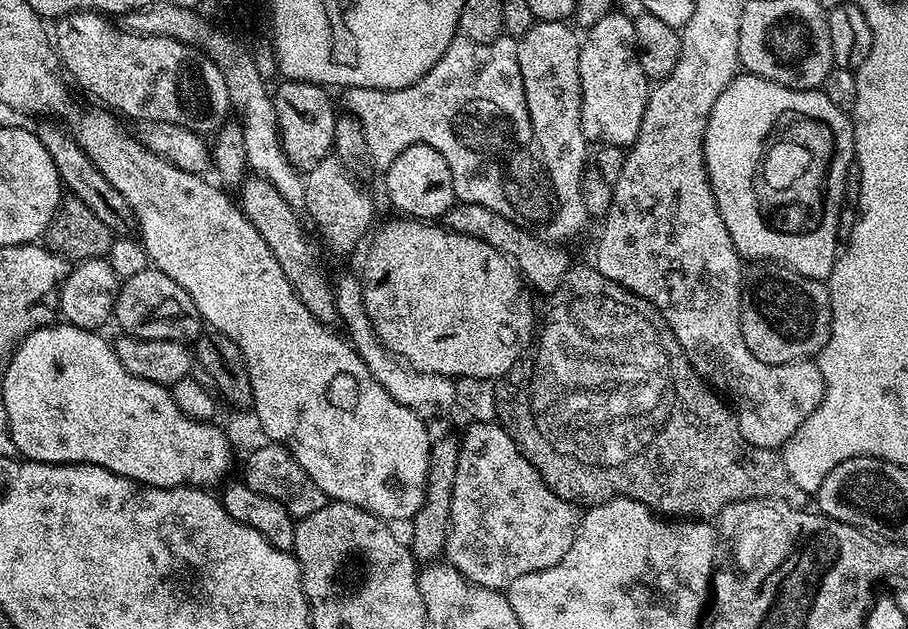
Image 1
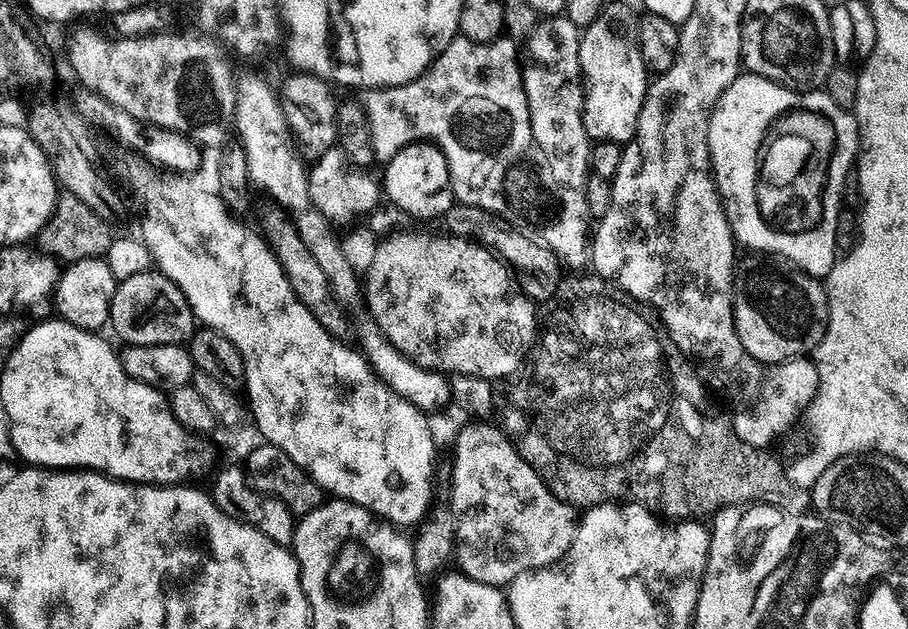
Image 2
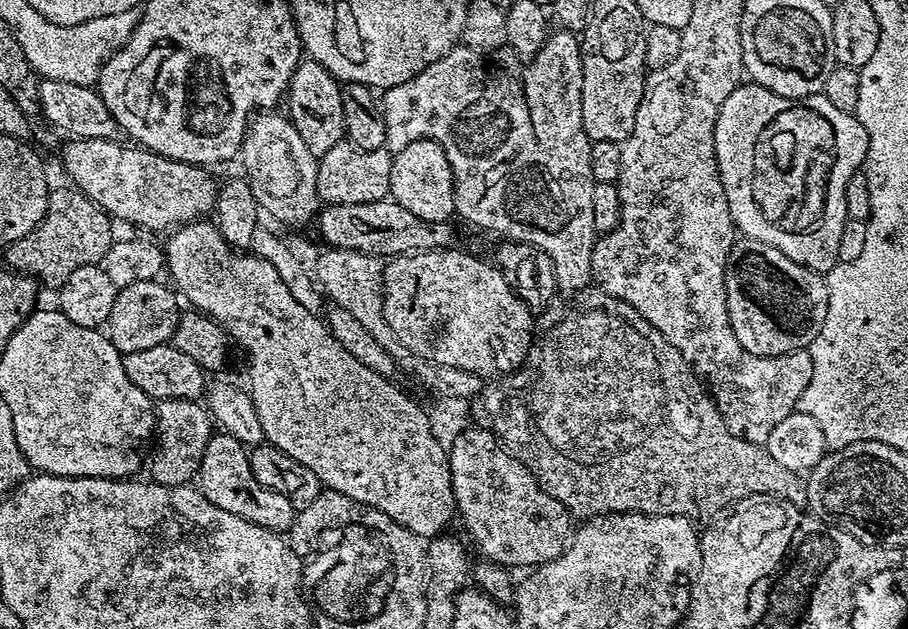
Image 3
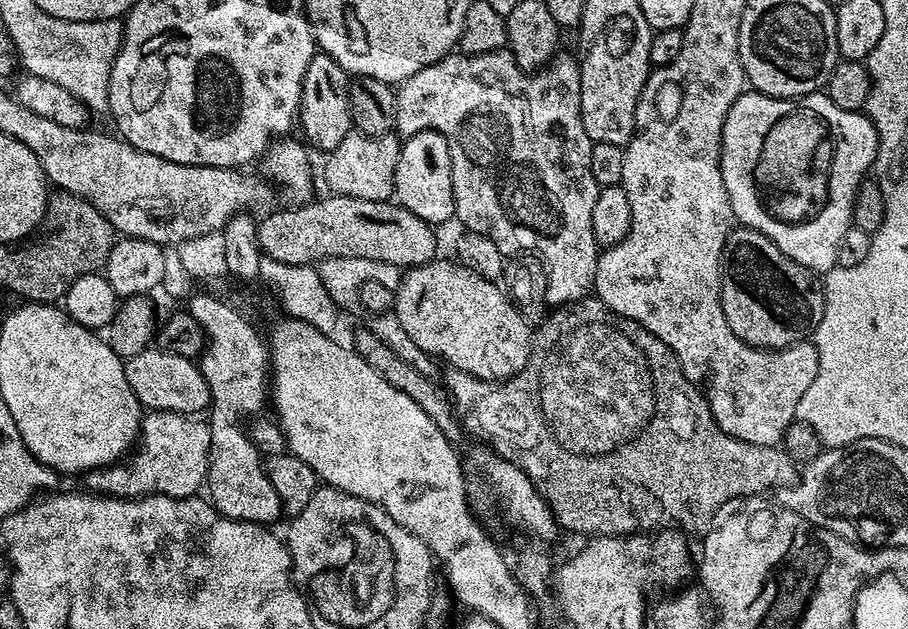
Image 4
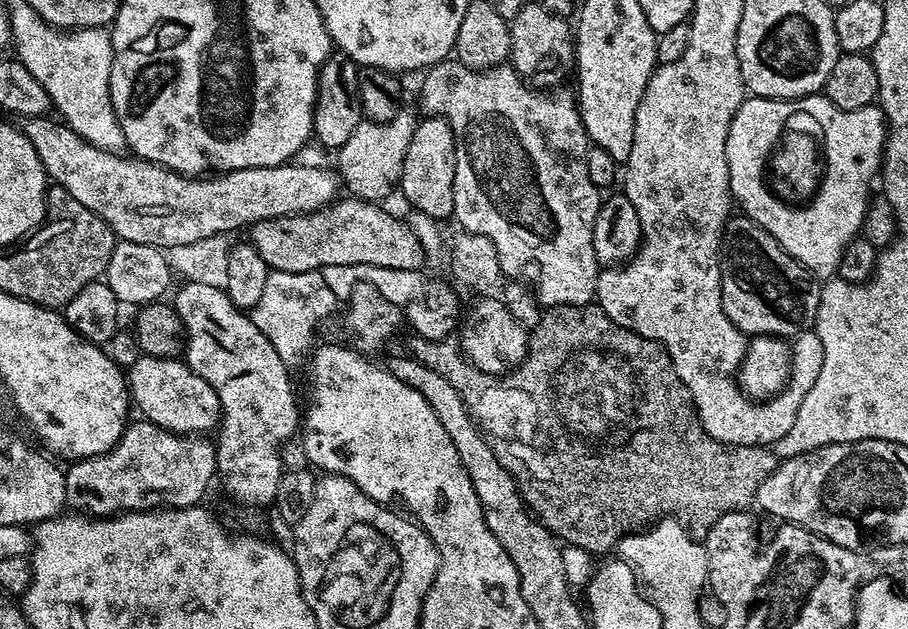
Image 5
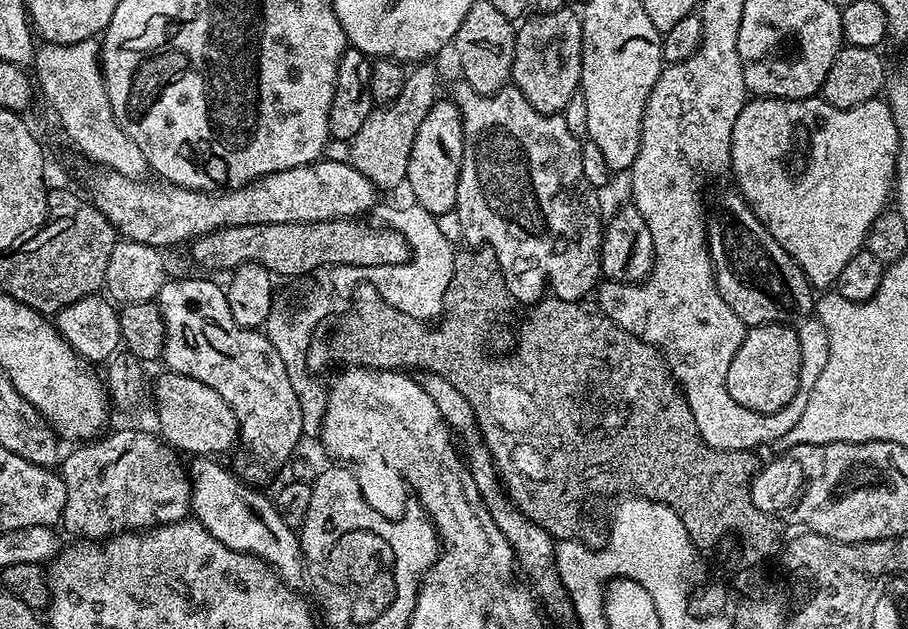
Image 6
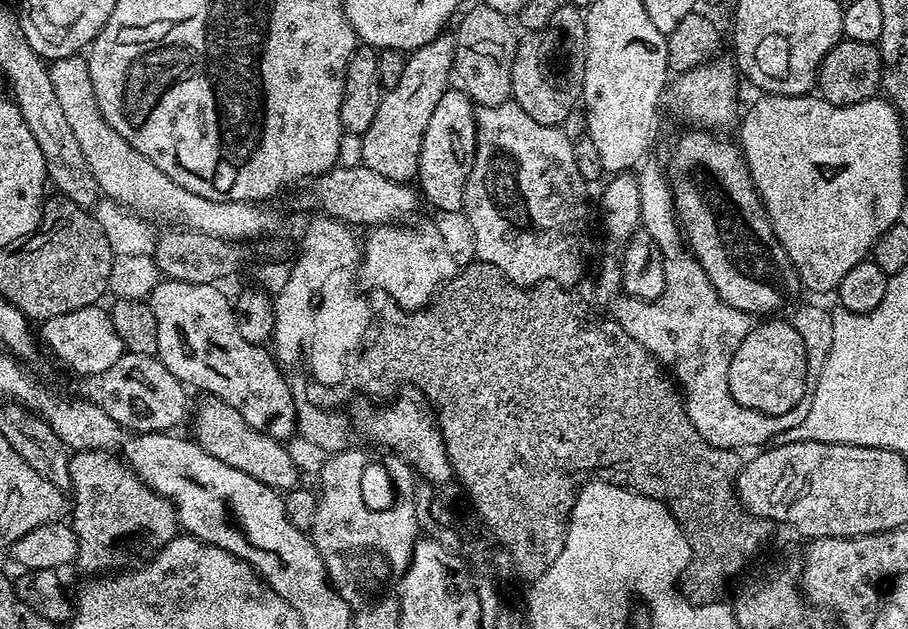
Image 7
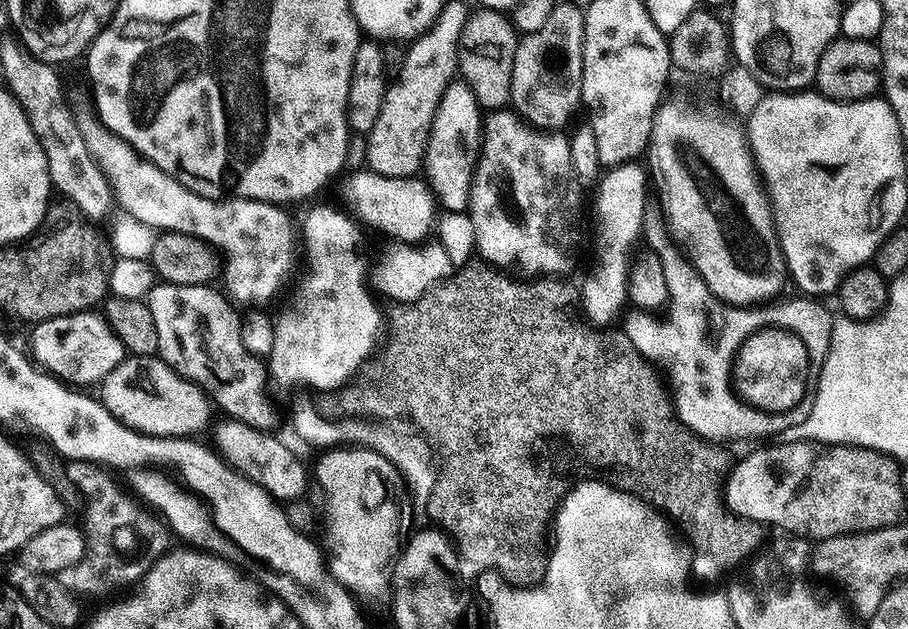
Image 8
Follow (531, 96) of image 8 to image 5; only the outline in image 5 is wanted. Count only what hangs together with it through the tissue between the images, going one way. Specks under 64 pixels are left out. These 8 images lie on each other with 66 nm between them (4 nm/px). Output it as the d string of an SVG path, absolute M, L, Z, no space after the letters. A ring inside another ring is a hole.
M526 2L522 10L510 21L510 50L512 51L510 63L525 84L536 90L552 90L555 84L571 77L576 63L576 45L574 43L574 28L565 17L546 10L543 3Z

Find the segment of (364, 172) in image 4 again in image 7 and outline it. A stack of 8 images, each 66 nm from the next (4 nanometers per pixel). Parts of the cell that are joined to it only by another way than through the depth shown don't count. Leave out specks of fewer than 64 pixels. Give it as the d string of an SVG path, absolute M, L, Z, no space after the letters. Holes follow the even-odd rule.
M441 34L407 57L398 86L387 89L381 95L378 114L374 114L370 130L366 130L364 135L359 137L360 156L364 159L361 160L363 167L399 184L407 184L417 179L422 138L426 134L426 126L430 126L430 118L442 99L442 94L450 87L450 81L454 76L455 55L453 37Z

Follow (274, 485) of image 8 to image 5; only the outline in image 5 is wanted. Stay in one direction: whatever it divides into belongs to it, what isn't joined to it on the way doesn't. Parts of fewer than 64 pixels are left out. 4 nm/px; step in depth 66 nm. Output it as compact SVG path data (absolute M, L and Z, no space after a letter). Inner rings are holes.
M140 354L126 368L126 379L131 403L140 407L139 415L151 424L181 434L208 434L219 425L221 413L218 394L183 359Z

